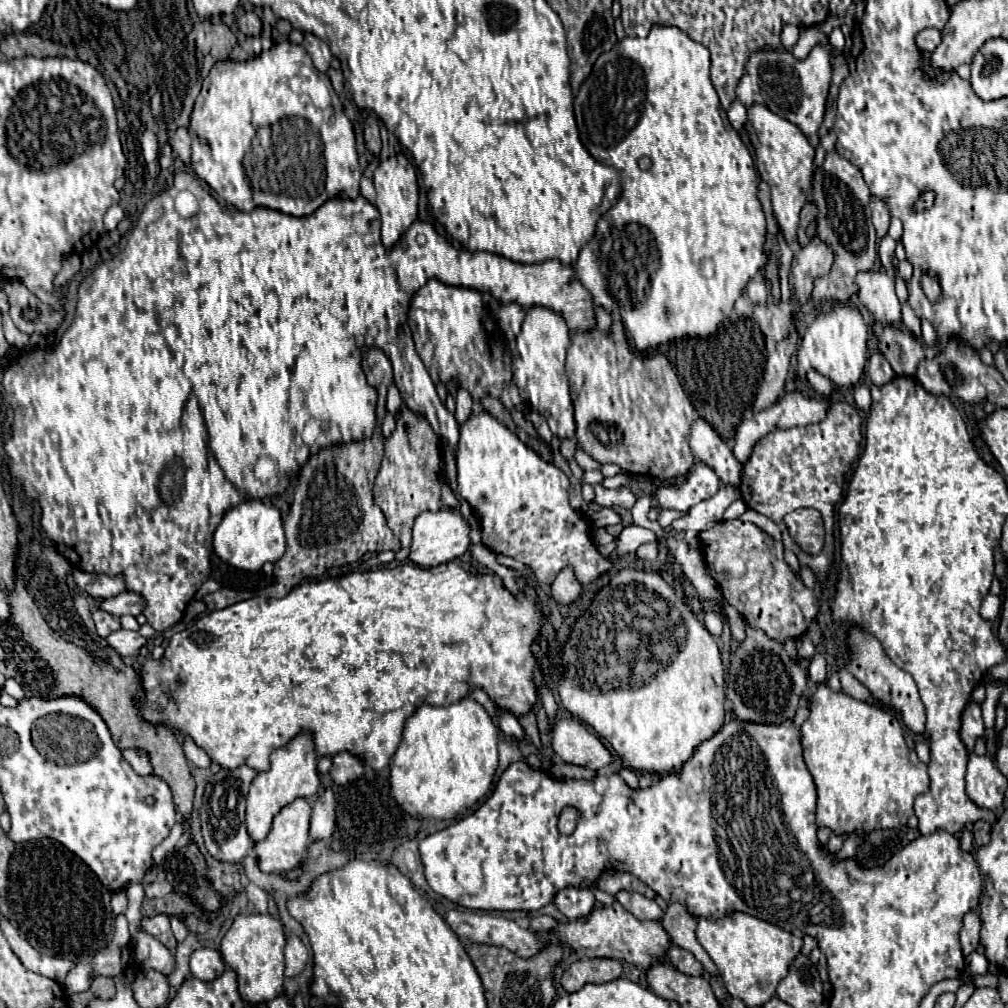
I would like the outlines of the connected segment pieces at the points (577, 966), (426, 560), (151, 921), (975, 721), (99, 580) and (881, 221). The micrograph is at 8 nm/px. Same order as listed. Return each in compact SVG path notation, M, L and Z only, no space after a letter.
M611 958L577 960L571 964L569 970L565 970L561 978L561 986L567 992L577 992L585 984L605 984L605 982L617 980L621 972L623 972L621 962L611 960Z
M447 510L421 512L413 522L413 542L409 548L411 550L409 560L417 566L423 566L423 568L439 566L439 564L445 564L449 560L463 556L469 548L469 542L471 542L469 540L469 526L459 514L447 512Z
M157 914L153 918L143 918L143 930L147 930L151 936L155 936L163 946L167 946L169 950L175 950L177 942L173 938L173 932L169 928L169 916L165 914Z
M971 702L965 712L963 712L963 720L961 720L961 738L969 750L969 754L973 752L973 746L977 742L977 738L981 738L985 732L983 726L983 718L981 718L981 706Z
M73 570L73 580L75 584L87 592L89 596L99 596L99 598L109 598L109 596L117 596L119 592L125 590L123 586L123 576L115 576L115 578L107 578L103 574L89 574L83 570Z
M871 198L871 210L873 210L873 226L877 230L877 238L881 240L889 230L889 212L885 202L879 202L875 198Z

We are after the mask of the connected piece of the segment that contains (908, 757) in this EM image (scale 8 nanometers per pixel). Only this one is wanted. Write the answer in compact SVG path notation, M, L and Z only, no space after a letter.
M821 684L817 688L817 692L813 694L811 714L805 720L805 724L801 726L801 748L803 748L805 764L807 764L813 780L815 780L815 786L817 786L817 826L819 828L829 828L833 834L843 836L843 838L847 838L851 832L873 832L873 830L885 830L885 828L901 828L901 826L905 826L907 820L913 816L913 800L915 800L917 792L923 794L923 792L929 790L927 764L923 764L915 756L915 752L907 748L905 738L903 738L903 726L901 726L899 718L893 712L889 712L889 710L883 710L883 708L879 708L875 704L867 704L867 702L861 702L861 700L855 700L855 698L851 698L845 692L833 692L825 684Z

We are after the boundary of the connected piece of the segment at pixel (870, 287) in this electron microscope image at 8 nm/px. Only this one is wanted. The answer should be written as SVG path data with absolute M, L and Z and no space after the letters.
M861 272L857 274L859 300L867 306L879 324L899 324L901 304L895 294L895 278L887 272Z

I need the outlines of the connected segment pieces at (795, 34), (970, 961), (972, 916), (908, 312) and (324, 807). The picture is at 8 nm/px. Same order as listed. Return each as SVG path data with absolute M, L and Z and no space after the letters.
M785 26L783 32L781 32L781 44L785 50L791 50L799 40L799 28L797 26Z
M973 952L973 954L969 954L969 958L965 958L963 974L985 974L987 970L989 970L989 962L983 954Z
M975 912L965 914L963 930L961 930L961 946L963 946L965 956L977 948L979 932L981 932L981 918Z
M903 304L903 324L907 326L907 330L913 332L915 338L921 340L921 320L913 314L913 310L911 310L909 304Z
M325 788L317 798L311 814L311 840L325 840L333 834L335 828L335 794L331 788Z

